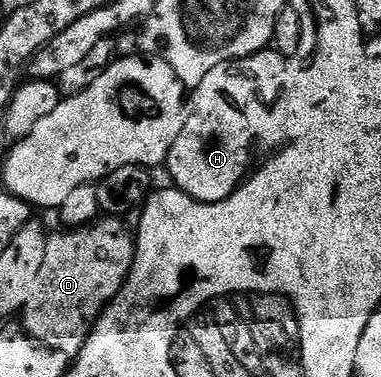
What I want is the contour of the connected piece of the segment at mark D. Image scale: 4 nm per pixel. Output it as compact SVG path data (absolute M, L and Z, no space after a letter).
M101 216L79 228L61 228L61 233L54 231L47 234L45 255L42 267L38 267L38 277L26 299L22 310L24 317L23 332L37 345L63 353L65 357L75 358L82 351L86 339L91 335L96 320L105 307L112 304L118 291L124 286L128 272L132 270L132 261L136 257L136 242L133 230L123 225L119 216Z

